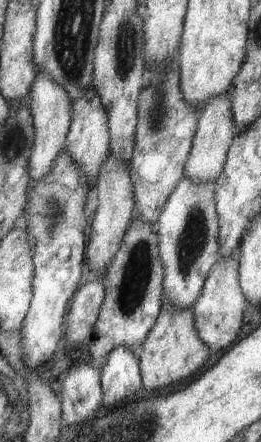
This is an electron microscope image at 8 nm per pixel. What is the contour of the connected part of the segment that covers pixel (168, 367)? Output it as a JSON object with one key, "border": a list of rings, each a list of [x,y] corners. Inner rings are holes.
{"border":[[[164,302],[162,314],[158,317],[153,331],[142,345],[141,373],[143,388],[150,394],[163,392],[176,382],[188,380],[210,360],[210,347],[201,339],[197,331],[196,316],[192,308],[178,311]]]}

